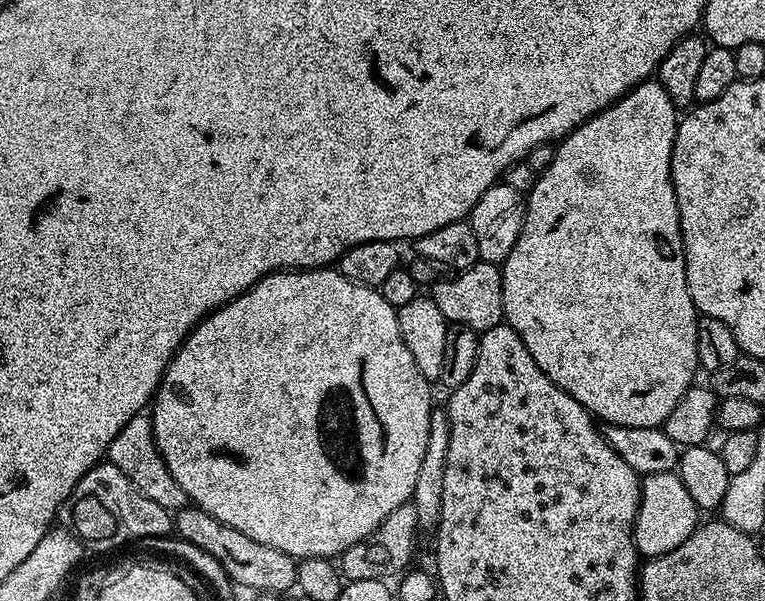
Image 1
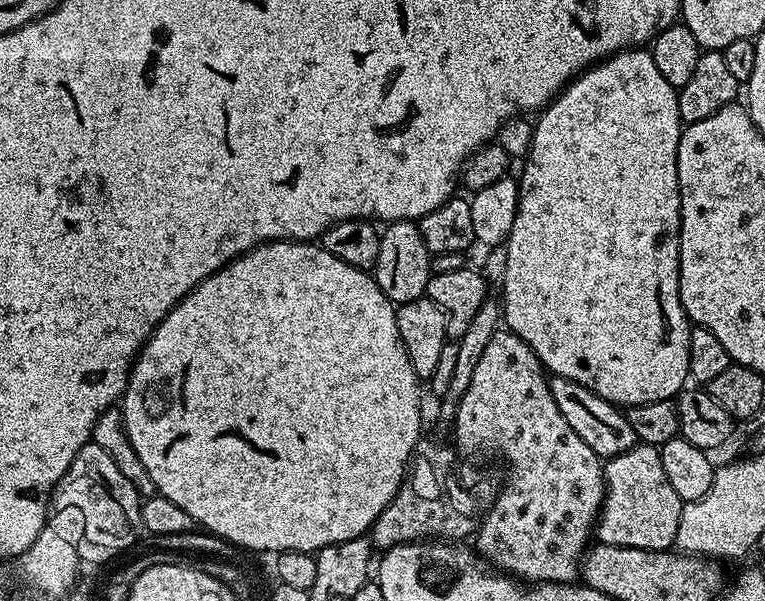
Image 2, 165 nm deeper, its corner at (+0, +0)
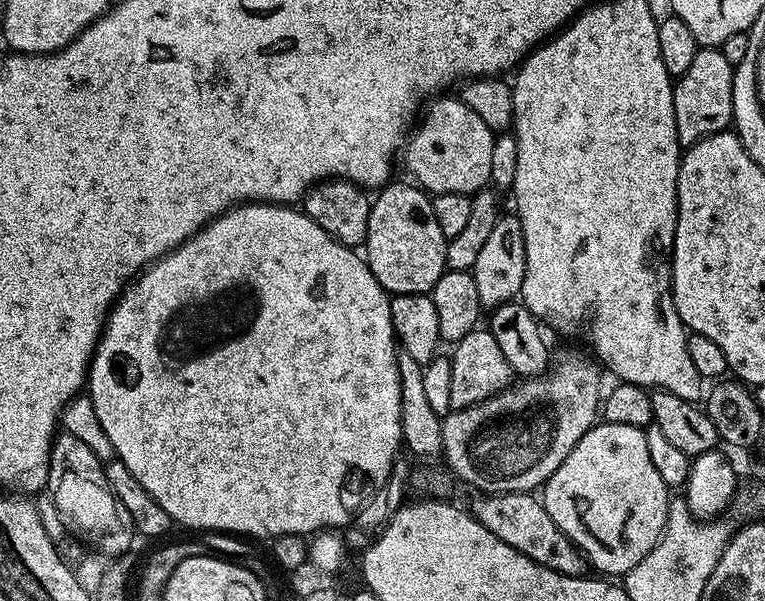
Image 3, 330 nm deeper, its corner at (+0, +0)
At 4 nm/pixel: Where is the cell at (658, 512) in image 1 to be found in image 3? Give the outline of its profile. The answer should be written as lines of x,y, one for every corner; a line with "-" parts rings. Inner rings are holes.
607,422
593,424
590,431
582,434
582,438
574,446
574,450
570,450
570,454
562,462
562,466
558,466
558,470
554,470
552,477
544,481
542,485
543,492
542,503
544,509
548,511
550,518
554,518
558,530
562,530
562,534
566,534
566,538
570,538
570,542
574,542
574,546
583,552
584,558
589,565
600,571
597,573
608,578
623,578
629,570
634,566
638,566
638,562
642,562
642,558
646,558
646,554
650,554
650,550
658,543
661,534
664,532
664,523
668,517
670,490
666,486
666,482
662,482
662,477
658,474
658,469
655,468
654,462
650,458
650,450
646,446
645,429
635,428
634,426
622,426
621,424
609,424

